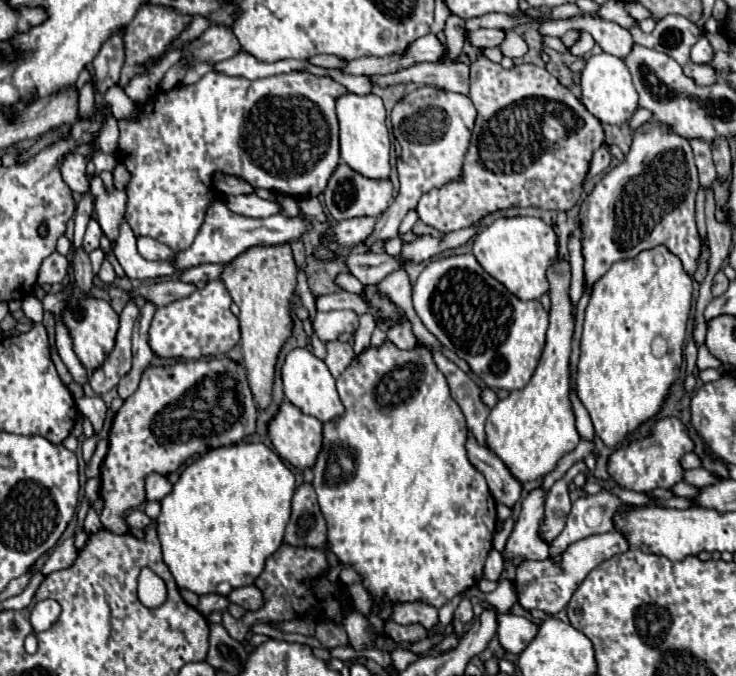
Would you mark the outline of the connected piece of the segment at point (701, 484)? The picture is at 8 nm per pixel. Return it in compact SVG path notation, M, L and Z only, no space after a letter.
M704 468L688 470L688 472L684 474L684 480L690 482L692 486L698 486L698 488L706 488L706 486L712 486L712 484L718 482L718 478L716 478L712 472L704 470Z

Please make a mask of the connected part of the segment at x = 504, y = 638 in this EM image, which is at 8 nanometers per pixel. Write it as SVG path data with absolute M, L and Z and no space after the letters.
M482 602L482 606L496 612L496 620L498 620L498 640L500 640L500 646L506 652L510 652L510 654L520 654L526 648L526 644L530 644L530 640L534 638L534 632L538 632L538 626L532 624L530 620L522 618L522 616L502 614L502 612L498 612L488 602Z

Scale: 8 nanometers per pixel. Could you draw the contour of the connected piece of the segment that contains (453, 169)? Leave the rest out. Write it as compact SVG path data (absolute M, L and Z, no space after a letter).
M420 86L414 92L406 94L390 114L392 132L394 132L394 150L396 150L396 168L400 178L400 192L392 198L386 212L380 214L374 232L368 242L384 238L390 240L398 236L402 218L408 210L416 208L420 196L432 188L456 180L462 172L462 156L470 144L470 132L476 120L476 108L472 100L464 94L446 92L434 86Z

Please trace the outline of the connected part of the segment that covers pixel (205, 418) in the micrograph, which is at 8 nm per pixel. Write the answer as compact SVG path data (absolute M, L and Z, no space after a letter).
M200 358L200 360L178 360L172 366L150 366L140 380L138 390L124 400L116 412L110 428L108 454L100 466L100 498L104 502L100 522L114 534L128 534L126 512L138 508L144 502L144 478L152 472L170 474L180 468L190 456L200 456L212 448L222 448L240 442L248 434L256 432L256 402L248 388L246 370L234 360Z

